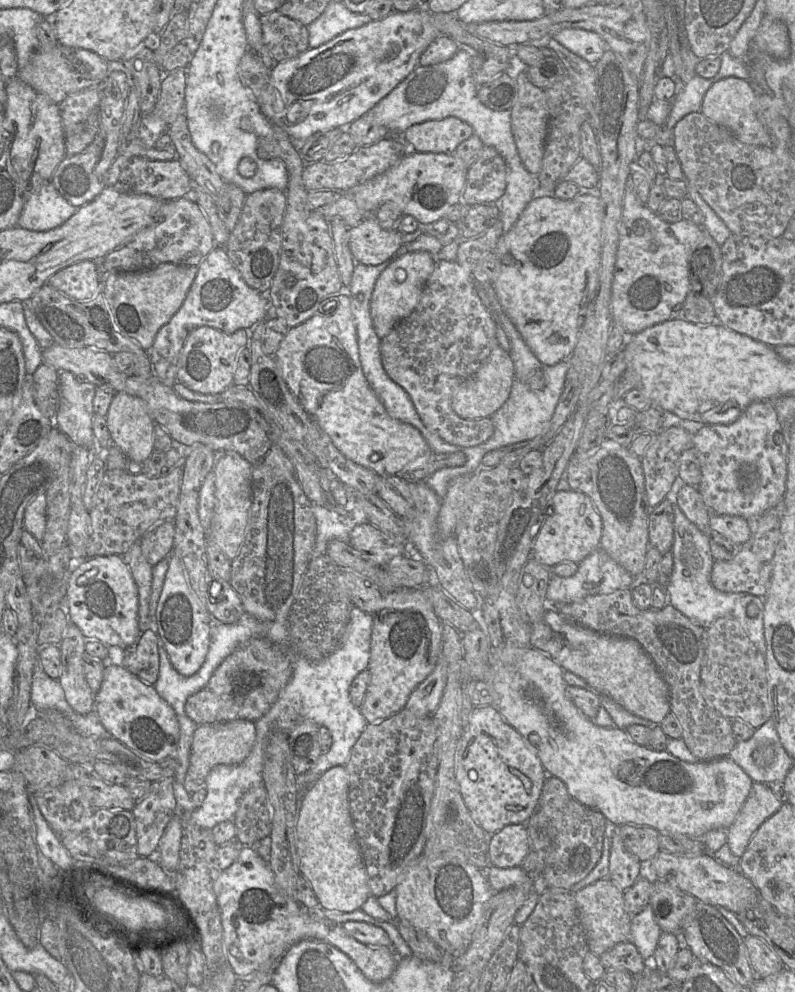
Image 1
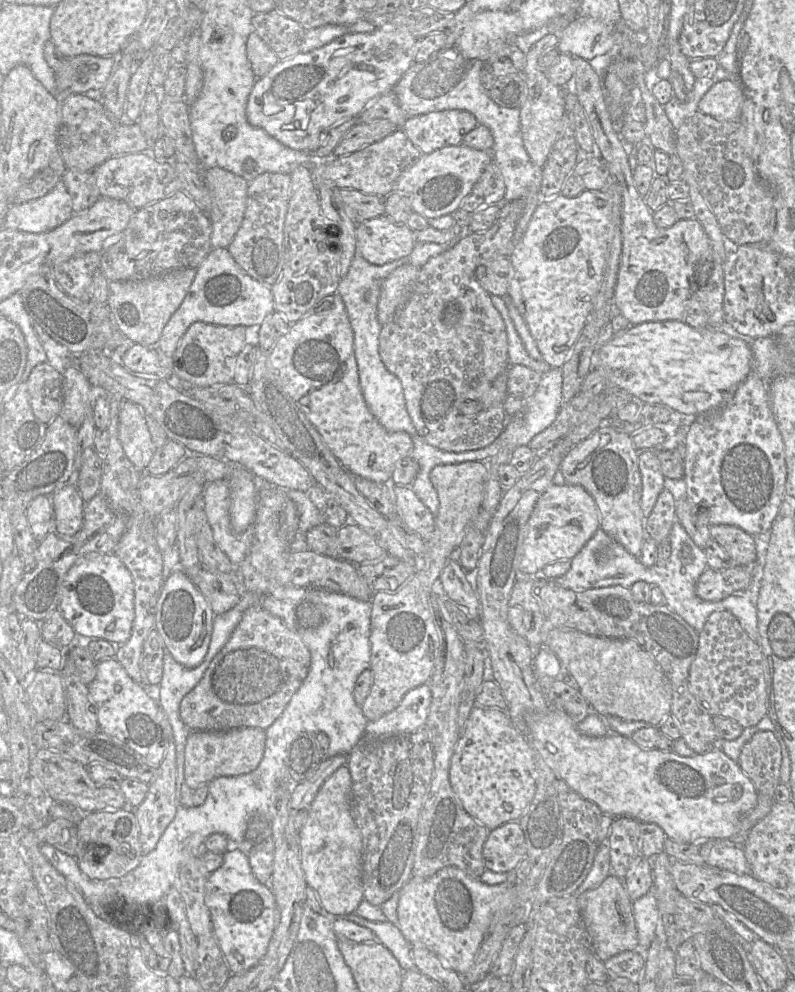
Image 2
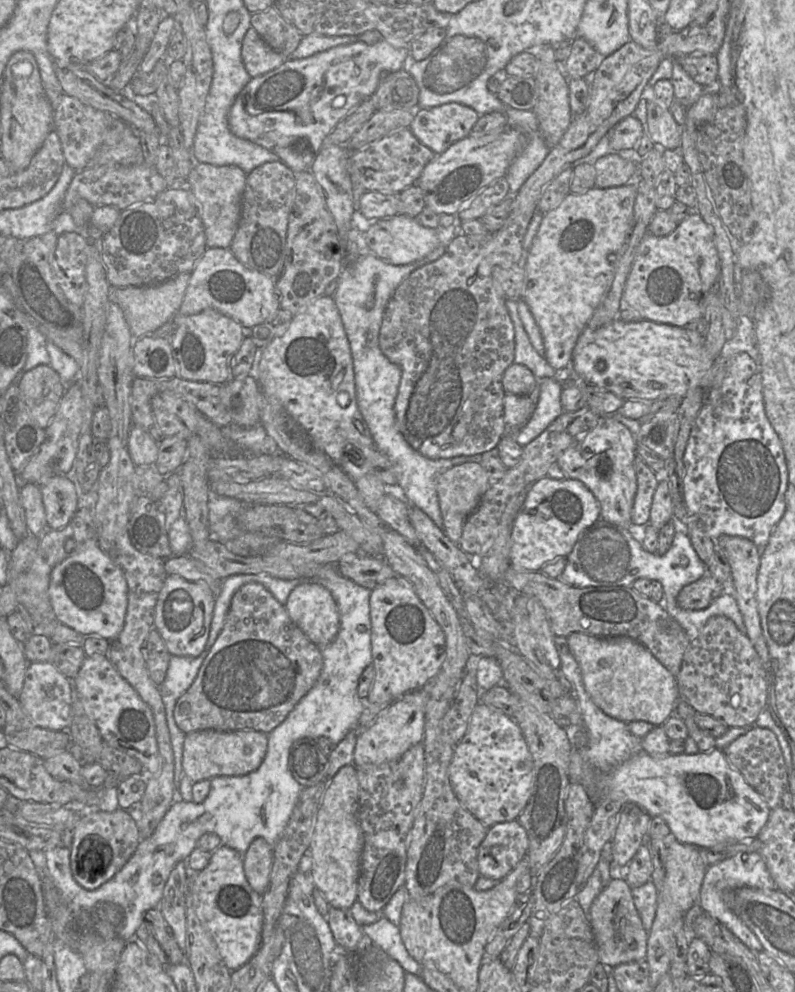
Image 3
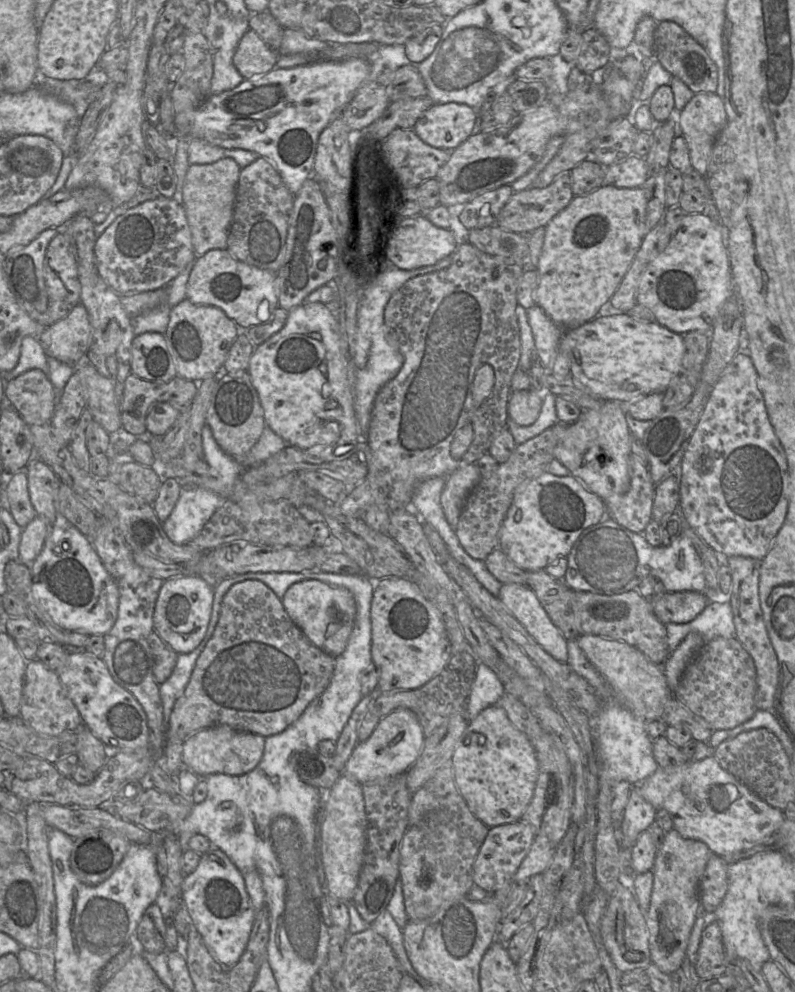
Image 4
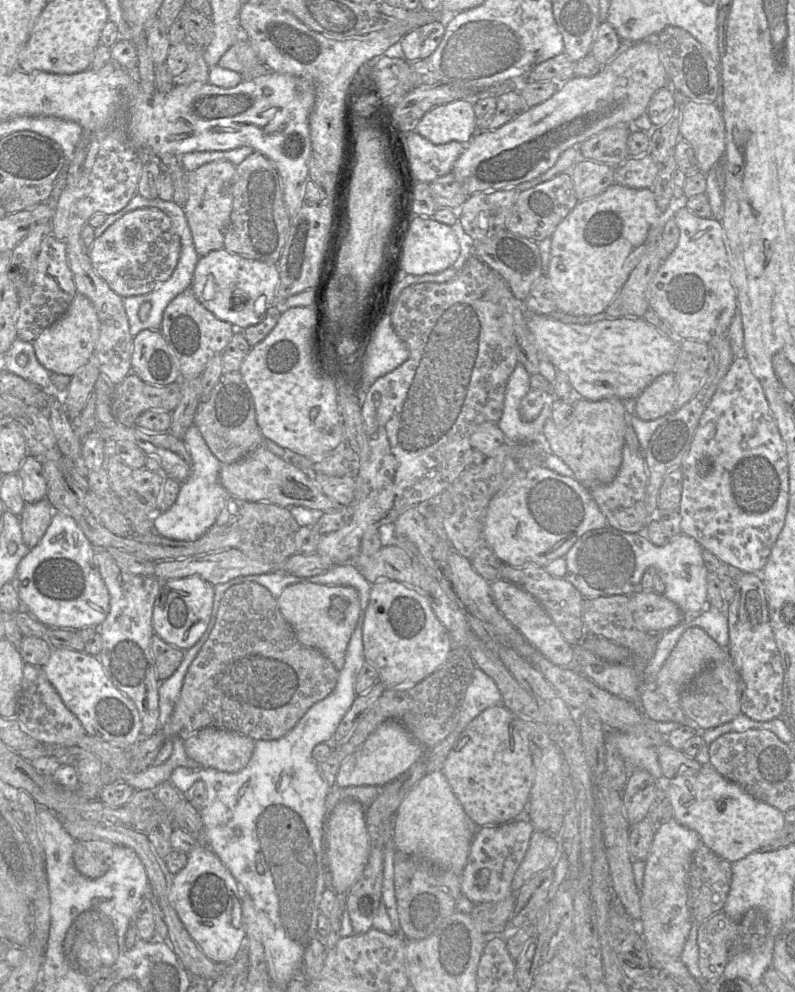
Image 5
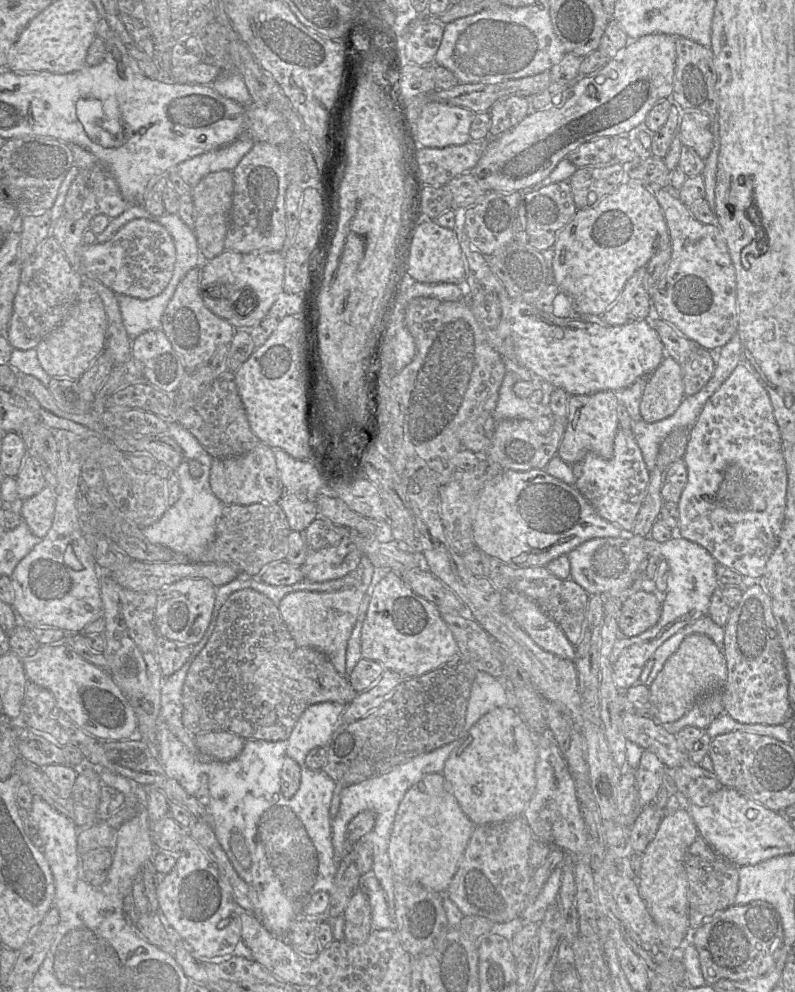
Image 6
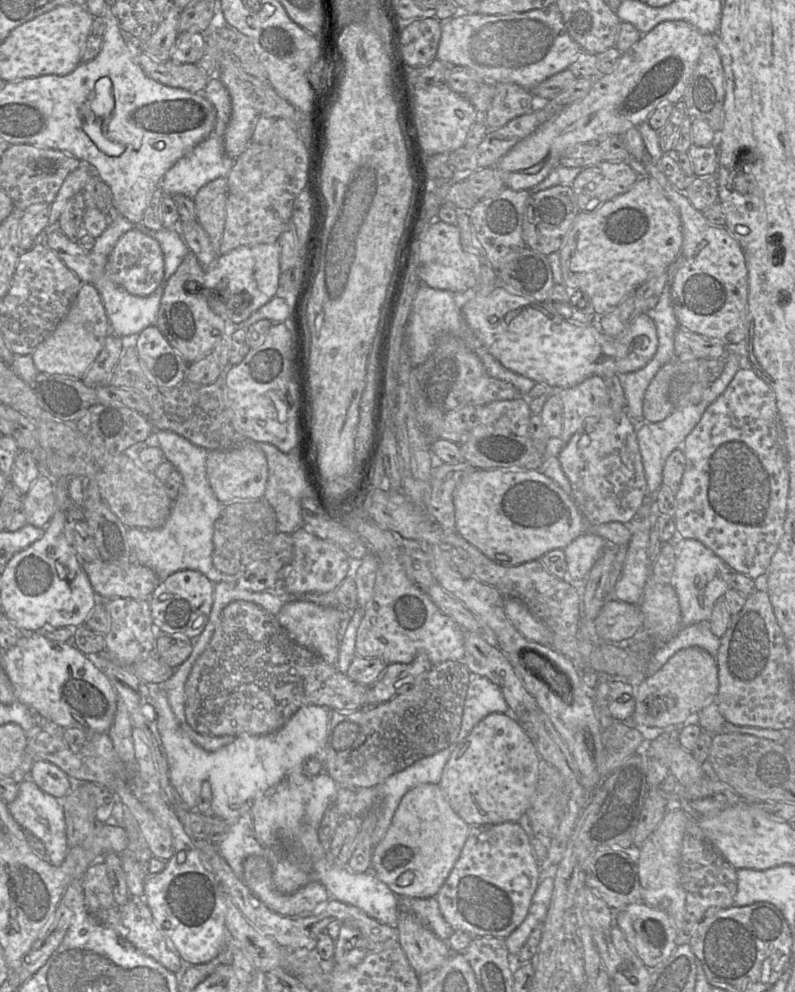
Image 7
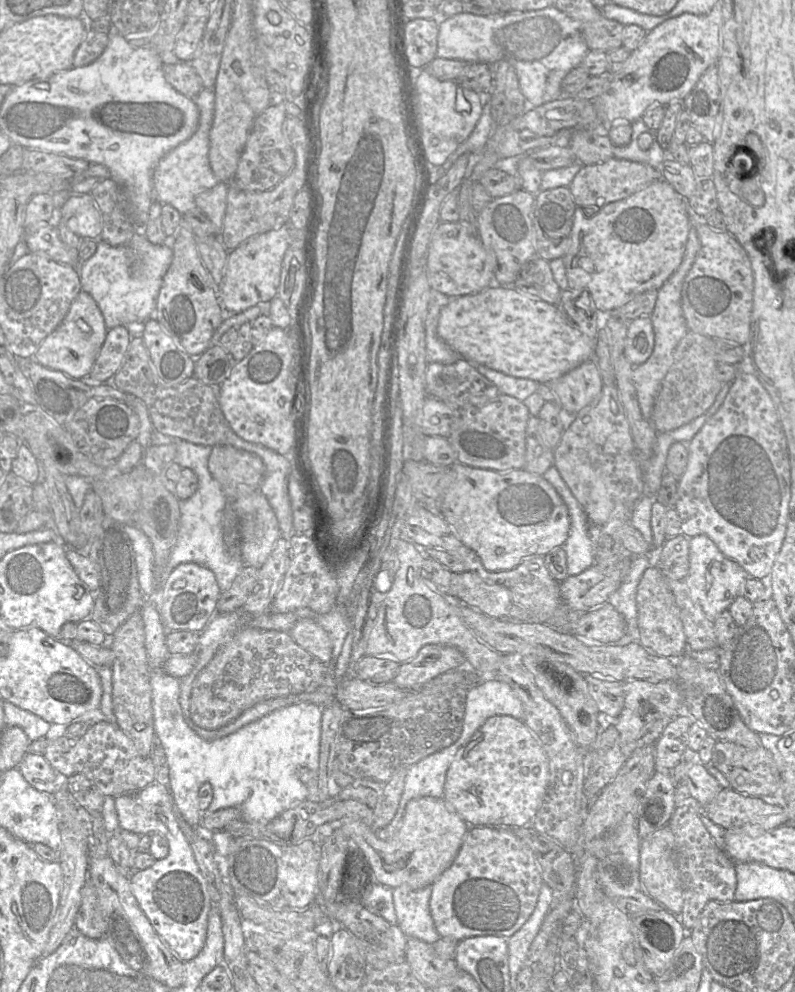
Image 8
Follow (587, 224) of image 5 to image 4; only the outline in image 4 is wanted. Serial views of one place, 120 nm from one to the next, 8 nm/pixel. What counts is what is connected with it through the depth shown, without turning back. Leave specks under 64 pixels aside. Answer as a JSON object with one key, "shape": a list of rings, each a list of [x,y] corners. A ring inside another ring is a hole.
{"shape":[[[602,185],[588,194],[574,196],[569,205],[545,226],[537,266],[535,302],[563,332],[593,320],[601,307],[610,302],[647,234],[646,207],[647,199],[642,187]]]}

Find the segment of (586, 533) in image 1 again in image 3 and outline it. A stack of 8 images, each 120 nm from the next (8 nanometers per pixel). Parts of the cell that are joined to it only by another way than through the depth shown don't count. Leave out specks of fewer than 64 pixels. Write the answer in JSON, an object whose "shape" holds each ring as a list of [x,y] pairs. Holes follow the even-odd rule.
{"shape":[[[545,476],[528,490],[523,507],[517,514],[511,533],[510,563],[517,571],[541,572],[541,568],[558,558],[567,558],[580,533],[600,517],[600,505],[593,493],[579,480],[552,479]]]}

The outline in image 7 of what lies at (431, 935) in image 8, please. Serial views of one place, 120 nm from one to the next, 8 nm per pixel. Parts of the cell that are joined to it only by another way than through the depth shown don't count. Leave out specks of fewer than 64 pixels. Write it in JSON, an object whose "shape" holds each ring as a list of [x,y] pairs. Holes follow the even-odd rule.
{"shape":[[[398,897],[399,911],[413,913],[425,926],[441,940],[447,941],[454,933],[452,927],[445,921],[436,897],[410,898]]]}

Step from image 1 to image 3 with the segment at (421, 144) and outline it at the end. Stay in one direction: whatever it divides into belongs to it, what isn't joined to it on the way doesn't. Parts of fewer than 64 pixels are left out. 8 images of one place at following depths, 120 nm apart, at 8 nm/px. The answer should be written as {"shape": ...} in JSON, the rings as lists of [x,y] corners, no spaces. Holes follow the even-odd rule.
{"shape":[[[456,102],[418,107],[409,129],[422,144],[440,154],[469,136],[479,116],[474,109]]]}

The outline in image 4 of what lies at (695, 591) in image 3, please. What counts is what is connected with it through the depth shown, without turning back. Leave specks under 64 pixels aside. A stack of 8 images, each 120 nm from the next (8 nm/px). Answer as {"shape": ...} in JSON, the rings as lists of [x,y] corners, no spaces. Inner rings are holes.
{"shape":[[[695,591],[665,592],[654,595],[650,603],[655,616],[663,623],[688,623],[709,603],[705,593]]]}

